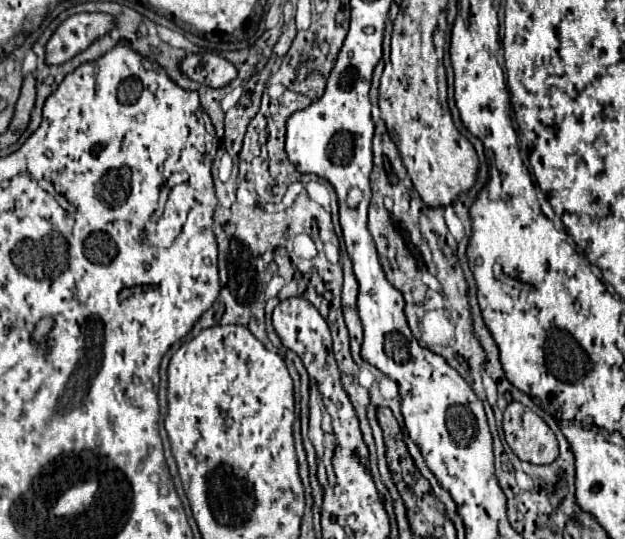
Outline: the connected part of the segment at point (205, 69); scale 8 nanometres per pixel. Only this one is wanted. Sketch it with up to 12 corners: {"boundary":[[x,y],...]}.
{"boundary":[[215,53],[187,55],[179,69],[205,87],[225,87],[235,65]]}

